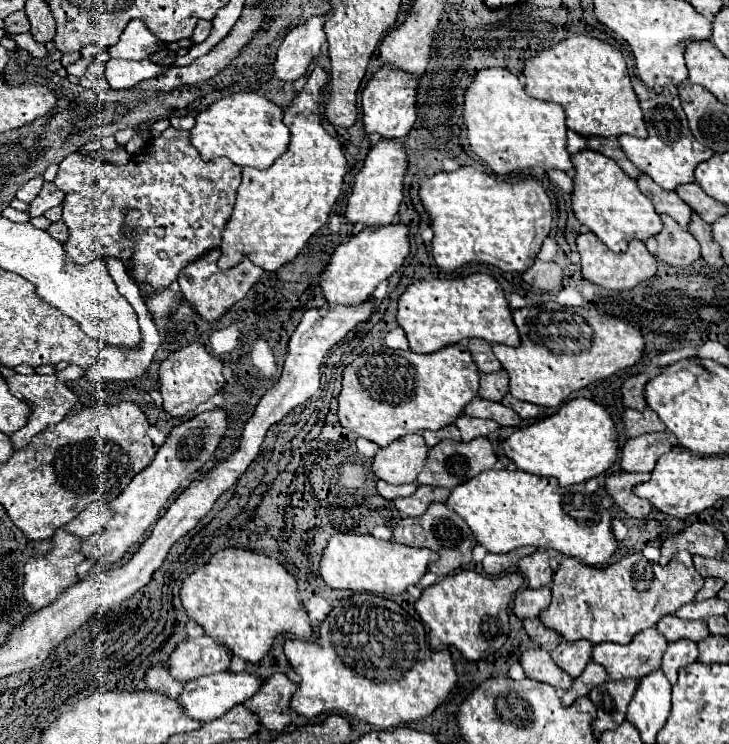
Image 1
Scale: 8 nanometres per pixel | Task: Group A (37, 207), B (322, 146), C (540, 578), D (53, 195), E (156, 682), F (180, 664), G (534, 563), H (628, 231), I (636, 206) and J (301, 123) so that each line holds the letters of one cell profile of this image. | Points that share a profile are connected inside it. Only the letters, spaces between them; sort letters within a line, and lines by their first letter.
A D
B J
C G
E
F
H I

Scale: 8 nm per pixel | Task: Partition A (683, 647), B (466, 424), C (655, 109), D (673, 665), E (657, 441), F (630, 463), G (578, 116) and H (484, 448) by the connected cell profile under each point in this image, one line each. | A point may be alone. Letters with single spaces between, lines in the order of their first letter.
A D
B
C
E F
G
H

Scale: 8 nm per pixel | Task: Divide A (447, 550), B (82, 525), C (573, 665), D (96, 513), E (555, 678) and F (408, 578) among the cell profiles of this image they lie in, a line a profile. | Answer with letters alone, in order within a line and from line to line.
A
B D
C
E
F

